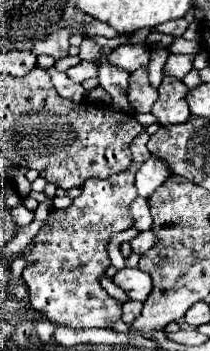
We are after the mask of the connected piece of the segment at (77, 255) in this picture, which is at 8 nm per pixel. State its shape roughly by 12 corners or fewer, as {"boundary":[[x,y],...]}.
{"boundary":[[135,172],[89,178],[21,258],[29,302],[67,328],[111,328],[111,236],[133,226]]}

